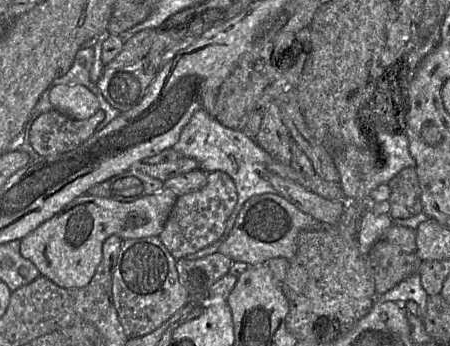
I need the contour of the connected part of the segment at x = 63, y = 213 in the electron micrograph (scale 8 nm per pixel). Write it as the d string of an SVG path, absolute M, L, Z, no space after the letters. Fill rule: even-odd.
M166 187L132 202L80 195L22 238L20 253L37 267L41 276L60 287L84 287L102 260L102 246L109 236L117 235L123 240L159 236L178 197Z

